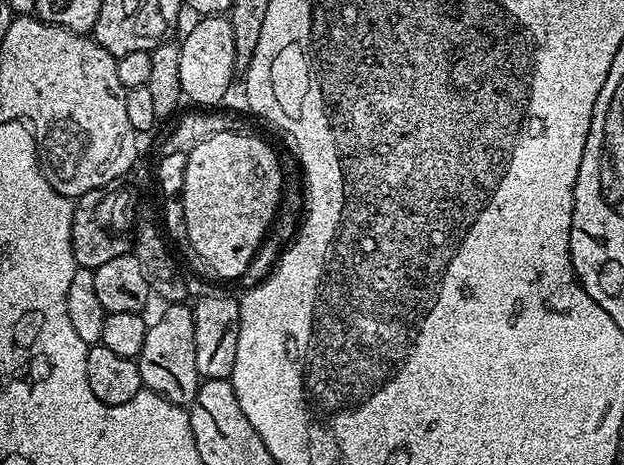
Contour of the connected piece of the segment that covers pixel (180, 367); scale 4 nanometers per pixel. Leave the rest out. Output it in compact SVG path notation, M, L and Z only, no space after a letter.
M169 304L150 325L144 336L143 348L136 358L144 389L153 390L171 404L188 408L192 406L197 388L203 379L195 364L195 320L192 309L185 304Z

